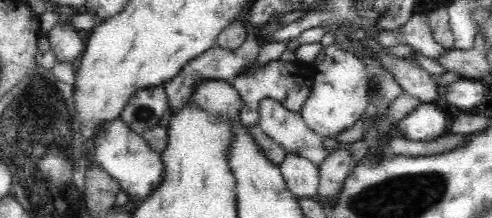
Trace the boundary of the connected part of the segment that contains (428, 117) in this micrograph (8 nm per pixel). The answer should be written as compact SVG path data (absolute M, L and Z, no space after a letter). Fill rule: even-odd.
M421 103L396 122L396 132L410 141L430 142L444 136L446 124L448 119L439 107Z

